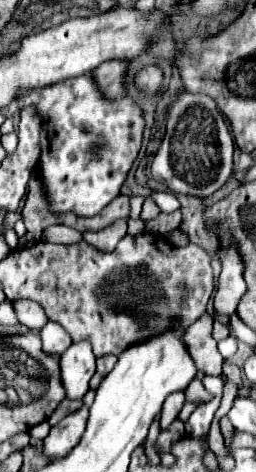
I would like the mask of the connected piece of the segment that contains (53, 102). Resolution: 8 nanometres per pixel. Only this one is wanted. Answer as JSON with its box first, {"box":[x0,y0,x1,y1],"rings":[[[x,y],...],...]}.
{"box":[18,73,144,217],"rings":[[[86,73],[50,87],[30,89],[18,97],[18,103],[20,111],[34,107],[40,117],[46,143],[42,143],[36,175],[54,215],[74,213],[76,207],[78,215],[94,217],[120,195],[120,187],[142,147],[144,111],[136,99],[130,95],[106,99],[94,83],[92,73]]]}

